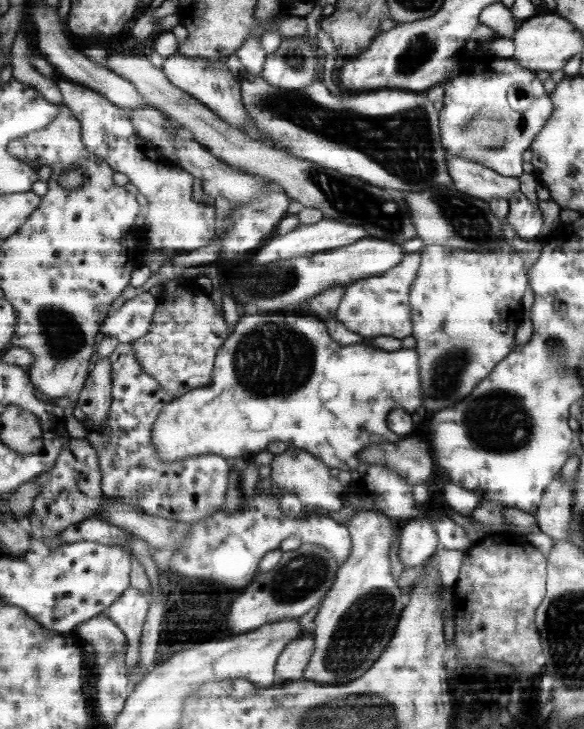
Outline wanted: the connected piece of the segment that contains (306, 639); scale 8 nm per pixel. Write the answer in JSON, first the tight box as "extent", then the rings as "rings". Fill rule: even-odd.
{"extent":[276,631,315,684],"rings":[[[312,631],[297,636],[281,652],[277,660],[276,676],[280,684],[303,678],[303,672],[315,651],[315,636]]]}

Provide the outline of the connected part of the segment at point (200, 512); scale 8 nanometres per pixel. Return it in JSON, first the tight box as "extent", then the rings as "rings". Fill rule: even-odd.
{"extent":[85,343,231,527],"rings":[[[132,343],[119,345],[109,356],[111,360],[111,405],[99,431],[86,417],[85,439],[100,455],[104,473],[104,498],[134,504],[145,514],[176,521],[183,527],[198,523],[220,511],[225,504],[228,474],[231,467],[218,455],[198,455],[184,460],[161,461],[153,445],[153,426],[167,404],[175,399],[141,365]]]}

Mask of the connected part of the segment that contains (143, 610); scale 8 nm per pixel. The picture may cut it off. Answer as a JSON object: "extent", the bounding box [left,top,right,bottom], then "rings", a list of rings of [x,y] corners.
{"extent":[107,586,149,673],"rings":[[[129,586],[107,608],[107,617],[116,622],[126,637],[126,662],[127,673],[138,663],[140,650],[140,636],[147,617],[149,600],[141,590]]]}

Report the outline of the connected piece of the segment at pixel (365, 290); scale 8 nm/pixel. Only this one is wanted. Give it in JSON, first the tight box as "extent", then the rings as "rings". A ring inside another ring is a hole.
{"extent":[335,253,421,340],"rings":[[[406,253],[404,259],[396,267],[389,268],[390,272],[378,276],[360,280],[350,284],[344,298],[335,312],[336,318],[350,330],[366,336],[394,336],[400,340],[413,334],[413,322],[410,304],[410,287],[416,280],[418,269],[421,263],[421,253]]]}

